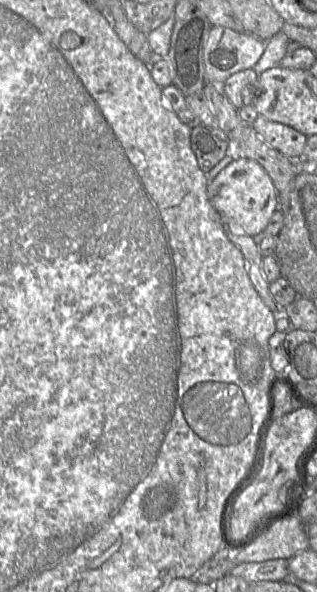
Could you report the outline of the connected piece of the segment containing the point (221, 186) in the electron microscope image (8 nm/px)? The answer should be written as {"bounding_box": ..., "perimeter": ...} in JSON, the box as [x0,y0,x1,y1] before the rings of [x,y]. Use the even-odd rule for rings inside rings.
{"bounding_box":[207,157,279,236],"perimeter":[[[240,157],[227,165],[207,186],[210,203],[224,219],[233,220],[245,230],[245,235],[254,236],[265,230],[273,213],[279,208],[278,194],[265,169],[255,160]]]}

